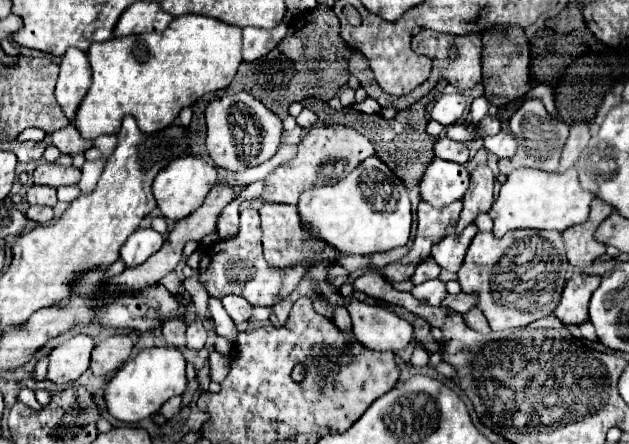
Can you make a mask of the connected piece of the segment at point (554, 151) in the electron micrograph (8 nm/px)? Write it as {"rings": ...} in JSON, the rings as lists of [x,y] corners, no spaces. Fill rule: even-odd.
{"rings":[[[526,100],[520,110],[510,118],[510,130],[518,142],[518,152],[514,158],[502,158],[498,162],[498,168],[502,174],[512,174],[516,168],[536,168],[536,170],[546,170],[546,172],[556,172],[558,162],[560,162],[560,152],[562,146],[568,138],[568,126],[560,120],[554,120],[542,100]]]}

